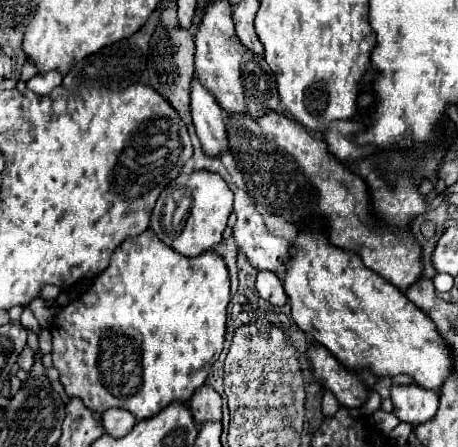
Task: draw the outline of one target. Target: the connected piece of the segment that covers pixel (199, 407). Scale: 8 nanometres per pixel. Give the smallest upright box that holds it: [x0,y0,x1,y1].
[190,385,222,425]

